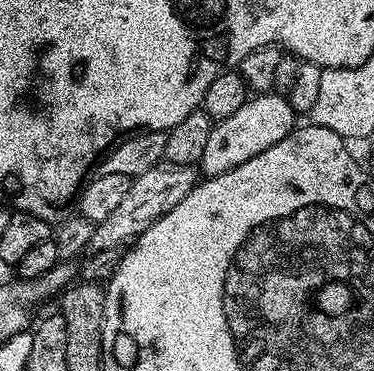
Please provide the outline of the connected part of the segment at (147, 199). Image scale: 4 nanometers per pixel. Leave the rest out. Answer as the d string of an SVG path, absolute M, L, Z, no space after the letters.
M158 165L148 169L132 180L123 201L112 210L111 215L94 226L89 247L93 251L99 251L128 244L148 227L155 225L159 217L175 209L175 205L179 205L179 201L183 201L183 197L187 197L187 193L191 193L191 189L197 186L198 182L198 172L189 165Z

